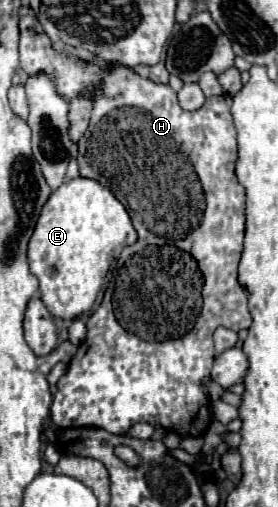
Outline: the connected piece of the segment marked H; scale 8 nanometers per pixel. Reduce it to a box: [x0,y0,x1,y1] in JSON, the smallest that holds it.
[19,30,253,438]

